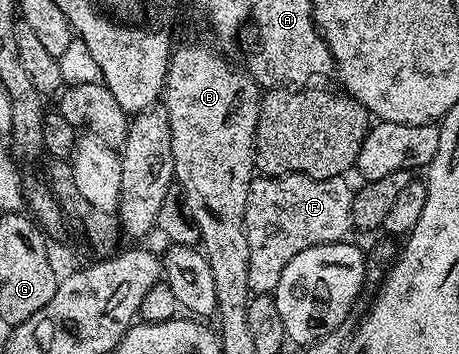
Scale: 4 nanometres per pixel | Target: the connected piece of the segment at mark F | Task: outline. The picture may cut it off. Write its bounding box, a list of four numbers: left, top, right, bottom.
[245,173,355,295]

